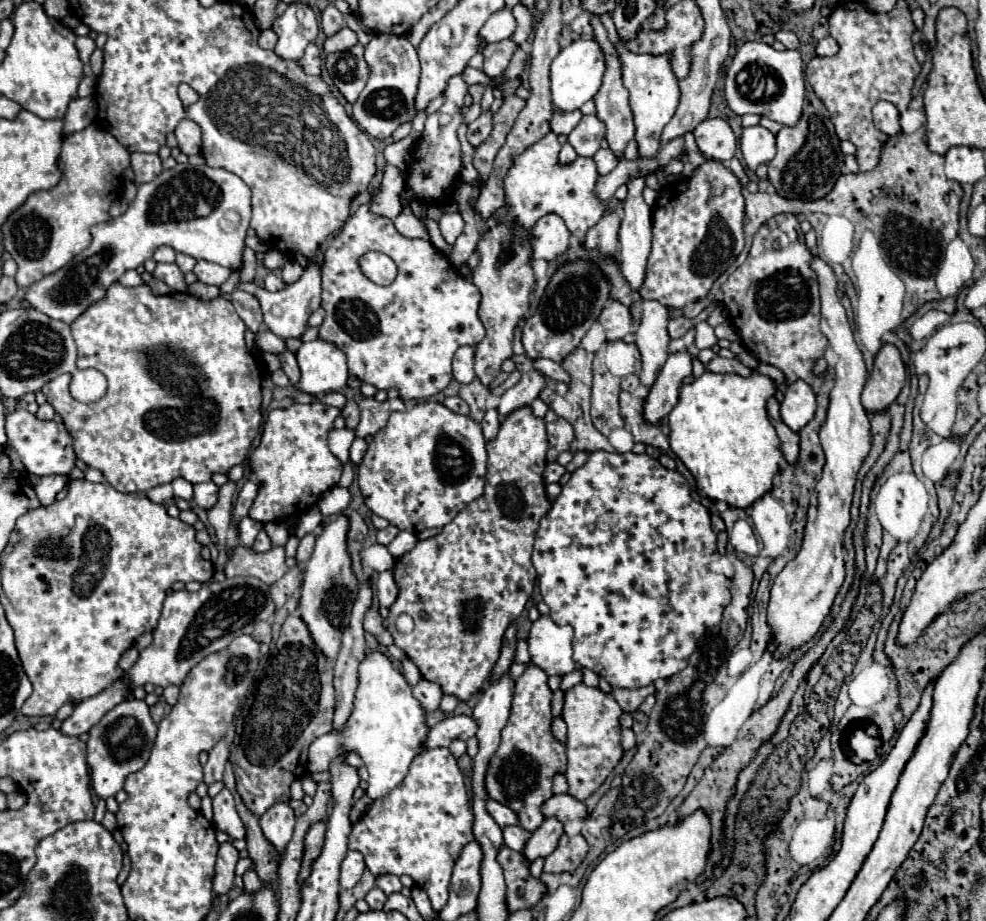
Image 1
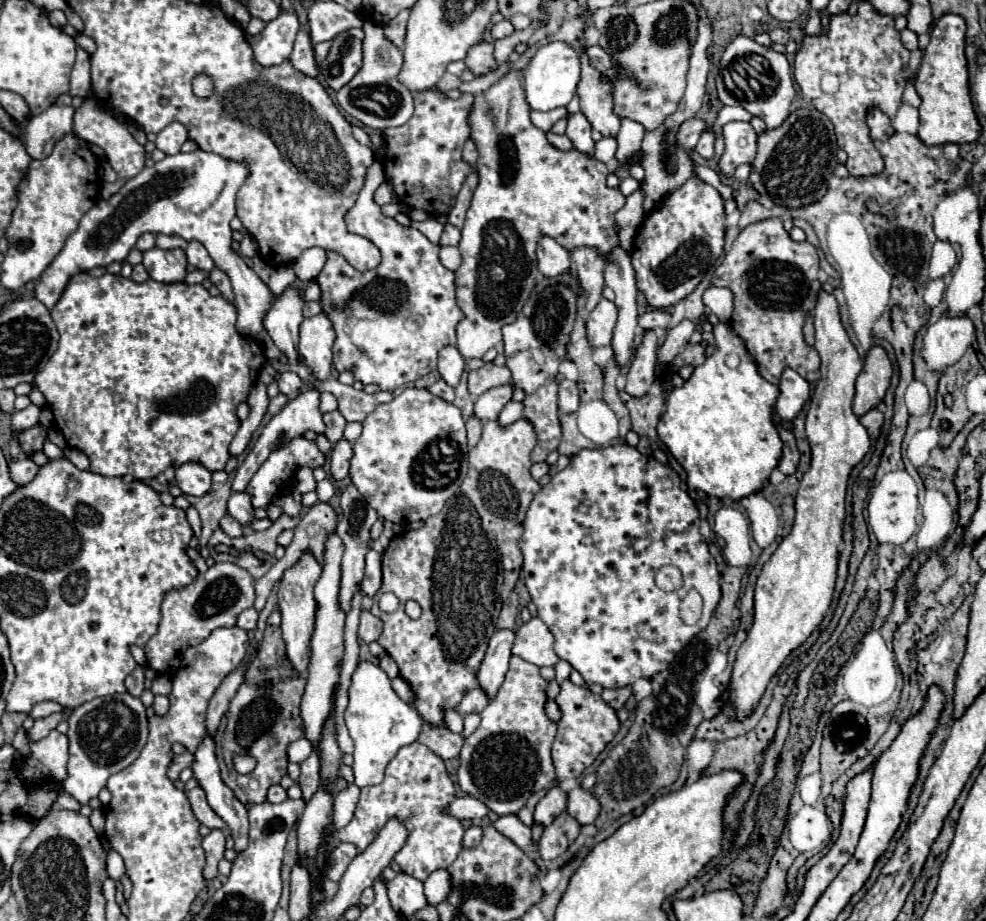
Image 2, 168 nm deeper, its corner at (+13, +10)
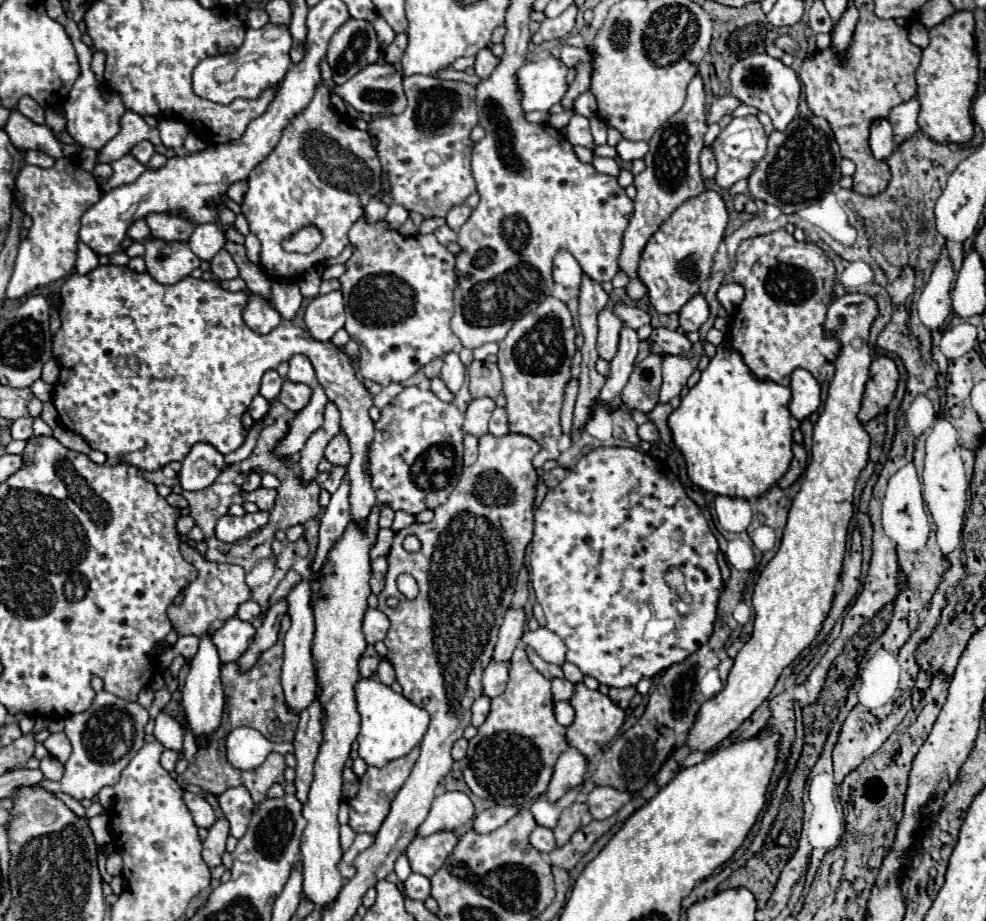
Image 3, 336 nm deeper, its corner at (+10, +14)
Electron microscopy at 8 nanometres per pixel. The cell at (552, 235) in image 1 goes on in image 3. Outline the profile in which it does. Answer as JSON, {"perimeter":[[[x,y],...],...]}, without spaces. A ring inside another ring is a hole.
{"perimeter":[[[561,249],[555,259],[553,259],[553,279],[555,283],[563,285],[563,287],[579,287],[581,283],[581,267],[579,263],[575,261],[575,257]]]}

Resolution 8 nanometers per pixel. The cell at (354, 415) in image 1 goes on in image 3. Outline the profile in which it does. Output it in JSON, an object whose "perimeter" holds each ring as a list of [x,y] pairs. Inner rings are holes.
{"perimeter":[[[339,431],[327,445],[325,449],[325,459],[331,461],[333,465],[347,465],[347,461],[351,459],[351,451],[349,451],[349,441],[345,437],[343,431]]]}

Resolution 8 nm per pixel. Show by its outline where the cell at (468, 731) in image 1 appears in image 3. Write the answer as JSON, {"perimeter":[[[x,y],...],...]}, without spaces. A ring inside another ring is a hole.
{"perimeter":[[[491,661],[491,665],[483,673],[483,695],[493,699],[499,693],[503,693],[507,685],[507,673],[509,673],[509,663]]]}

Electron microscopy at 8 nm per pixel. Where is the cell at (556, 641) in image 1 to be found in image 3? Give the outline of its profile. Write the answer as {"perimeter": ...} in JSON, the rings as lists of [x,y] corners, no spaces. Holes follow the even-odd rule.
{"perimeter":[[[539,627],[537,631],[525,631],[523,637],[521,637],[521,641],[523,641],[525,645],[529,645],[543,661],[563,665],[567,647],[565,647],[565,643],[563,643],[553,631],[549,631],[547,627]]]}

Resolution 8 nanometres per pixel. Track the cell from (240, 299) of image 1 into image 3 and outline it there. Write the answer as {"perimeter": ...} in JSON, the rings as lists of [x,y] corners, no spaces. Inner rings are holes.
{"perimeter":[[[221,249],[213,259],[211,259],[211,271],[213,275],[223,281],[223,279],[235,279],[239,273],[237,273],[237,265],[235,261],[231,261],[231,255]]]}

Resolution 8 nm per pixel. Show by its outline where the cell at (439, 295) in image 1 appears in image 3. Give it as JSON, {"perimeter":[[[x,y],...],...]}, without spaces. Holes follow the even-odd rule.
{"perimeter":[[[361,215],[349,229],[349,241],[355,251],[345,263],[347,269],[339,277],[339,283],[345,299],[345,329],[349,337],[359,343],[359,371],[365,379],[371,379],[381,387],[389,383],[401,383],[413,377],[433,359],[445,357],[461,343],[449,325],[453,317],[453,289],[457,285],[455,257],[435,239],[433,233],[405,237],[391,229],[387,221],[369,223],[367,217]]]}

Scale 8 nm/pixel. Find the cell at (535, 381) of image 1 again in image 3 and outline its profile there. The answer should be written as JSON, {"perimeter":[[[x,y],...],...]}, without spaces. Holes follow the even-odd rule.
{"perimeter":[[[481,397],[481,399],[473,399],[467,407],[465,413],[465,423],[463,423],[463,431],[481,437],[483,433],[487,433],[487,423],[489,417],[495,409],[495,401],[491,397]]]}

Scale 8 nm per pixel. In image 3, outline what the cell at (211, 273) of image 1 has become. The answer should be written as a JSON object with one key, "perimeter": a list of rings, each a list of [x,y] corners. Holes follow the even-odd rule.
{"perimeter":[[[215,223],[197,225],[189,239],[191,251],[199,259],[207,259],[207,261],[211,261],[211,257],[215,257],[225,247],[225,243],[227,243],[227,237]]]}

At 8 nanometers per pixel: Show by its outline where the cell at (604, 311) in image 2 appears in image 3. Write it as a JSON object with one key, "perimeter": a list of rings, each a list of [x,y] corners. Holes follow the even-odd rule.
{"perimeter":[[[605,307],[599,313],[599,337],[597,337],[597,351],[599,357],[603,357],[605,361],[611,361],[611,357],[617,353],[619,331],[621,331],[621,319],[615,315],[611,307]]]}

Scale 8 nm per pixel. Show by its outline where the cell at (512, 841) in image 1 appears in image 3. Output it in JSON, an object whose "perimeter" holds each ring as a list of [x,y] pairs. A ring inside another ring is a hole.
{"perimeter":[[[535,827],[529,835],[531,845],[541,851],[541,853],[549,853],[555,849],[555,839],[553,839],[553,831],[545,829],[545,827]]]}

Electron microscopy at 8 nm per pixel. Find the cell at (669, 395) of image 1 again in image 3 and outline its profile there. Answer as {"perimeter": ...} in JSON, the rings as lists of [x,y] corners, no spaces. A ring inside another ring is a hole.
{"perimeter":[[[695,295],[679,311],[679,329],[681,329],[681,333],[689,333],[689,331],[699,329],[707,321],[707,317],[709,317],[709,307],[705,303],[705,297]]]}

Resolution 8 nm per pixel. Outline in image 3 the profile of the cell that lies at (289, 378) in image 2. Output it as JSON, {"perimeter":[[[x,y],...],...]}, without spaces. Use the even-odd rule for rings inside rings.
{"perimeter":[[[289,379],[283,381],[281,393],[279,393],[279,401],[289,409],[289,411],[299,411],[303,409],[303,405],[307,405],[311,397],[311,389],[305,383],[293,383]]]}

